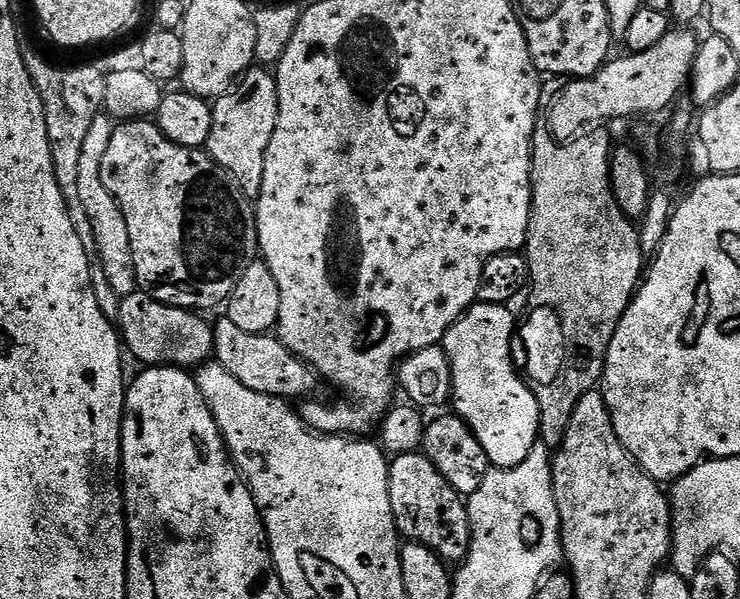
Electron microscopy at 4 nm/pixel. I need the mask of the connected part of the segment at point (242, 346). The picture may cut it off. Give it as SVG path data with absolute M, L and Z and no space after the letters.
M227 314L220 316L220 321L212 324L214 334L215 363L220 364L242 386L250 390L258 390L258 394L293 398L292 396L308 396L318 385L318 377L305 360L297 358L283 342L272 334L246 334L239 326L230 322Z

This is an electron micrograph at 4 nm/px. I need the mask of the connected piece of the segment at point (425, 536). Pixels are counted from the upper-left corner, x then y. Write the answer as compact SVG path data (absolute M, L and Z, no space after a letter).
M411 452L395 457L388 465L388 485L390 486L390 506L396 519L396 530L405 541L421 544L439 554L445 562L463 562L468 557L468 546L472 542L472 524L468 520L468 505L460 493L438 474L434 462L420 452Z

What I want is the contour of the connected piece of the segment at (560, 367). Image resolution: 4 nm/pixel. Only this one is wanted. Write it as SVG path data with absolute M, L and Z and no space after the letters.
M537 127L536 133L532 136L532 209L530 210L530 222L528 223L528 237L524 243L522 249L522 255L528 259L528 283L530 287L527 289L526 297L528 296L528 317L525 320L521 319L518 324L518 344L524 347L524 364L522 360L522 375L525 380L528 381L528 389L534 394L534 398L538 398L538 410L540 411L540 438L539 443L544 444L549 450L555 450L559 448L560 443L566 438L566 430L570 426L570 418L574 414L574 406L578 406L578 402L582 399L585 394L593 391L601 383L604 374L604 363L606 362L606 354L608 353L608 347L610 342L614 338L614 330L618 330L618 322L622 318L622 314L626 314L628 304L632 301L633 296L636 294L637 288L642 283L642 277L646 272L646 257L642 250L642 242L640 241L640 229L633 221L628 219L626 214L622 214L622 210L618 206L618 202L614 198L612 193L612 187L610 186L610 166L608 163L612 161L612 149L614 147L614 141L607 136L606 133L600 132L604 130L588 130L583 134L576 137L574 140L565 140L563 142L555 140L551 132L548 131L547 127Z

